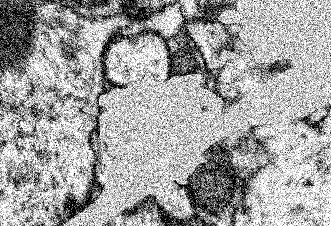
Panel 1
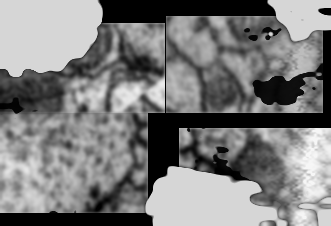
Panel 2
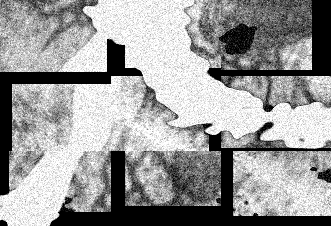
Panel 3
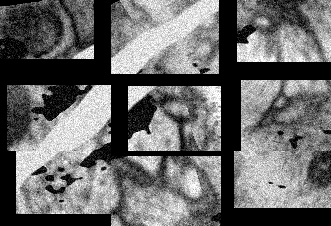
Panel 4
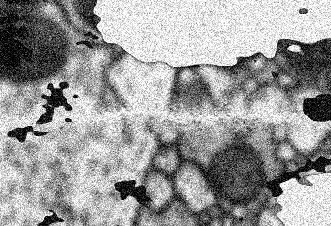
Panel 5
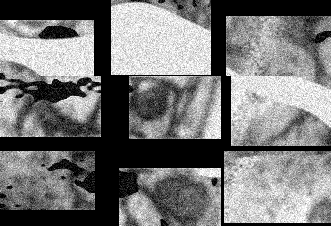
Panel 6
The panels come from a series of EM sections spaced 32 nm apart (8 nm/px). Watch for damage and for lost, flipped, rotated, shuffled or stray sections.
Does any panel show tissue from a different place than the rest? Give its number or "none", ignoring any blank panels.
none

